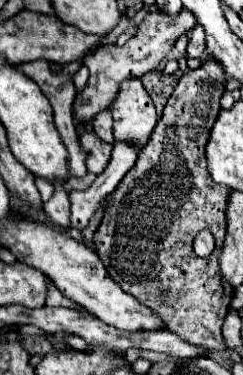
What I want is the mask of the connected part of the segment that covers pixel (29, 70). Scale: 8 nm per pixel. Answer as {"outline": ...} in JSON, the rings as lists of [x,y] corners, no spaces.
{"outline":[[[36,60],[36,62],[26,62],[26,64],[18,64],[16,70],[20,70],[22,74],[30,76],[38,86],[40,90],[44,92],[44,96],[50,100],[50,106],[54,108],[54,122],[56,122],[56,128],[68,148],[68,154],[70,154],[70,168],[72,168],[72,174],[74,176],[84,176],[88,170],[86,170],[86,164],[84,164],[84,154],[80,150],[80,144],[78,144],[78,132],[76,132],[76,124],[74,124],[74,118],[72,118],[72,102],[74,102],[74,96],[76,96],[76,86],[74,86],[74,74],[78,72],[80,68],[80,62],[72,62],[72,64],[64,64],[58,72],[52,72],[48,60]]]}

